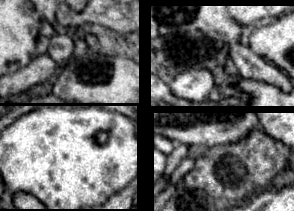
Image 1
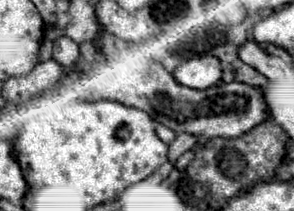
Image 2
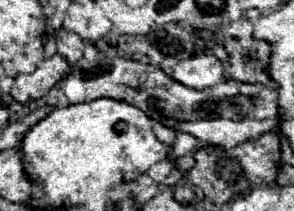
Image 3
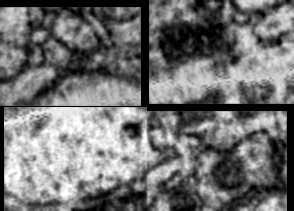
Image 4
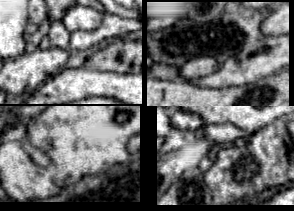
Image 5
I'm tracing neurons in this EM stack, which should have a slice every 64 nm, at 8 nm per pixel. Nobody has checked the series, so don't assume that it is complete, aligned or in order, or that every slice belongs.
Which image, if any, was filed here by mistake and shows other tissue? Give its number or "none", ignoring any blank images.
none

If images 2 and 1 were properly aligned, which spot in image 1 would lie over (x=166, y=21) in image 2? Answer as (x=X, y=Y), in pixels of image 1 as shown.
(x=172, y=22)

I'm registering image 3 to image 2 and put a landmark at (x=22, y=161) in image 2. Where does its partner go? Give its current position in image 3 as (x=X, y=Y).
(x=18, y=166)

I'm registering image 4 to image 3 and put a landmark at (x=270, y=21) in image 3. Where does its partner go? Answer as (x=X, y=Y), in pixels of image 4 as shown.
(x=265, y=23)

